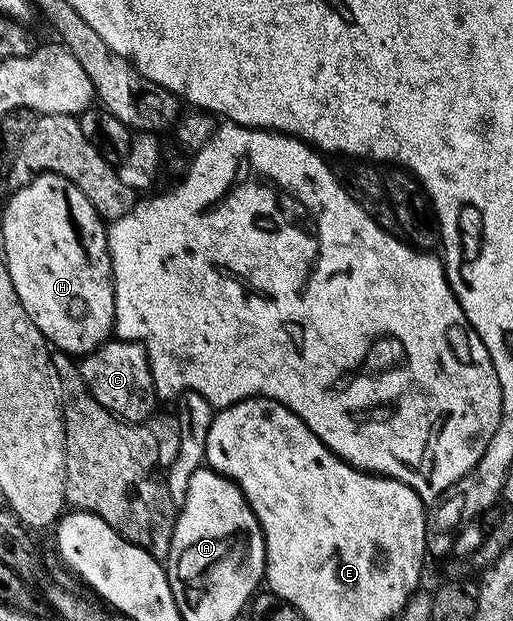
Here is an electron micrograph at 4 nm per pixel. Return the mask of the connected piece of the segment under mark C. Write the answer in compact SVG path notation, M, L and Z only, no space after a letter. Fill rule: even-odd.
M109 339L93 353L79 358L78 368L86 387L111 413L123 421L147 421L157 412L158 398L152 382L152 372L148 362L148 352L138 341Z

